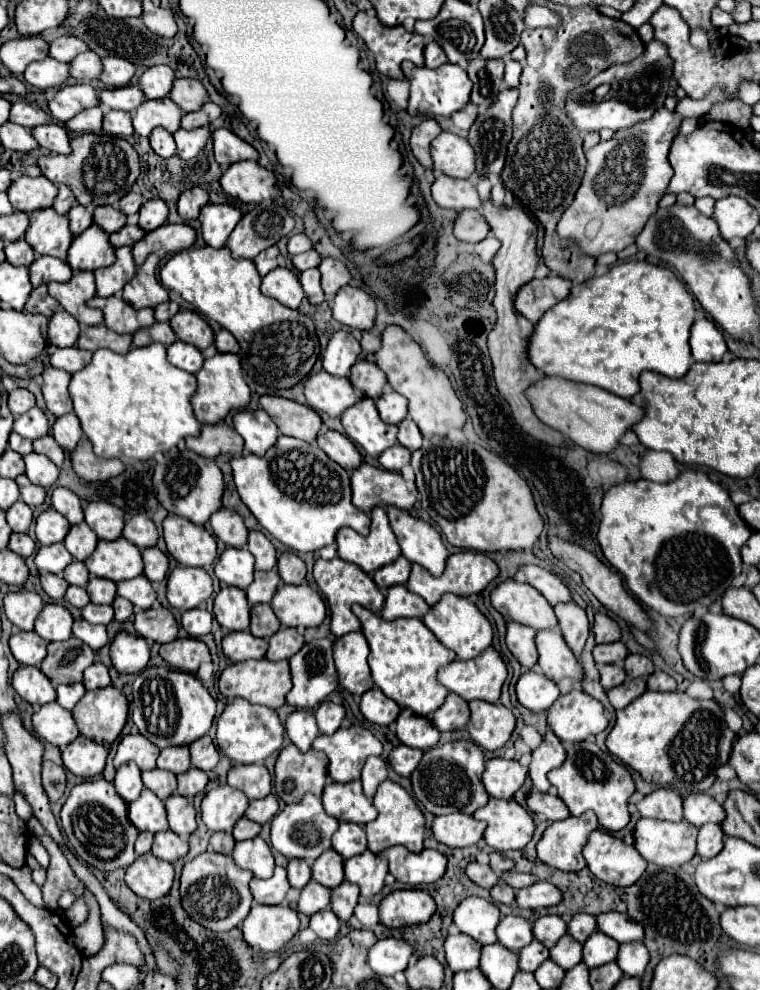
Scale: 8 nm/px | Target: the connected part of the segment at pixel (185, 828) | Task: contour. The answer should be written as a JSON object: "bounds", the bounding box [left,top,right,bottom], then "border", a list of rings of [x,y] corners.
{"bounds":[164,794,196,836],"border":[[[174,794],[164,802],[164,806],[172,832],[178,836],[190,836],[196,830],[196,810],[188,798]]]}

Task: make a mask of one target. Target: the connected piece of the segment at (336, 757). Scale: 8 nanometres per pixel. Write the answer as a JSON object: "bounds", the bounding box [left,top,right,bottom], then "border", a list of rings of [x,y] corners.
{"bounds":[312,726,380,782],"border":[[[362,726],[340,728],[334,734],[320,734],[312,748],[324,752],[330,760],[328,774],[334,782],[348,782],[360,778],[360,768],[368,756],[380,756],[380,740]]]}

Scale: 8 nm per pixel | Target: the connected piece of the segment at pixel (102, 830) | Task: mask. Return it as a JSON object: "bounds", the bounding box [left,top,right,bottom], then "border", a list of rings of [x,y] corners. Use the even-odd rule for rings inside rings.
{"bounds":[60,778,138,872],"border":[[[104,778],[86,780],[70,790],[70,796],[60,810],[62,830],[66,836],[66,844],[90,868],[110,872],[116,868],[128,868],[136,860],[134,840],[138,836],[138,828],[128,820],[126,806],[128,804],[120,800],[112,782],[106,782]]]}

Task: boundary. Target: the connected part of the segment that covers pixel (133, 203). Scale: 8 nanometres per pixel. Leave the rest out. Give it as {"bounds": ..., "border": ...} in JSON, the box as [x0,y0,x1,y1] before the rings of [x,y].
{"bounds":[118,192,144,214],"border":[[[130,192],[130,194],[126,194],[126,196],[120,200],[118,206],[122,208],[124,214],[136,214],[136,212],[140,210],[142,202],[144,202],[144,196],[142,196],[142,194],[134,194],[134,192]]]}

